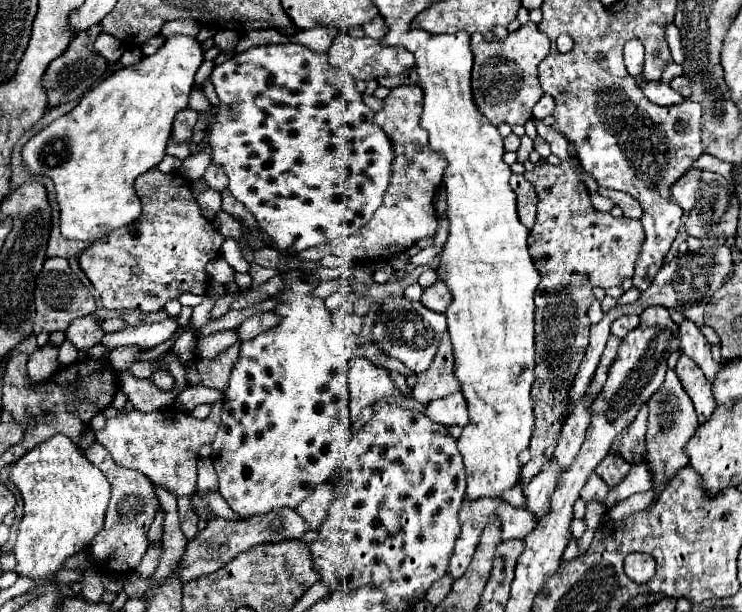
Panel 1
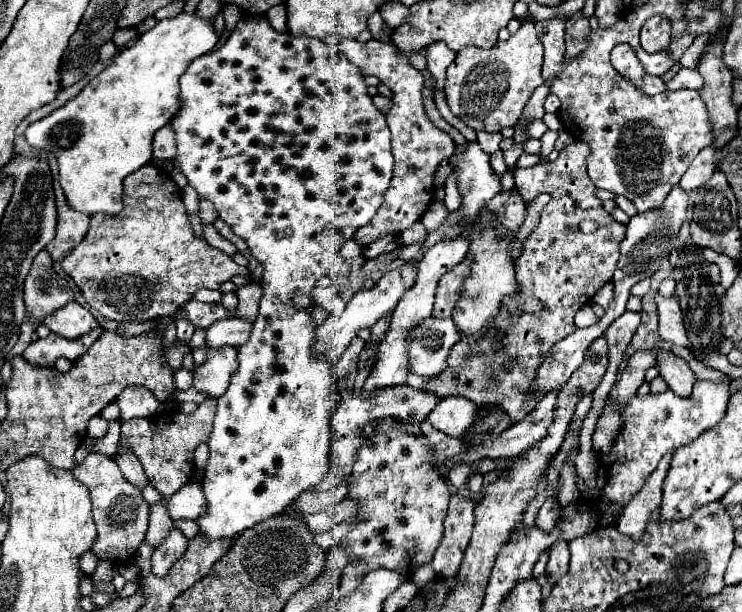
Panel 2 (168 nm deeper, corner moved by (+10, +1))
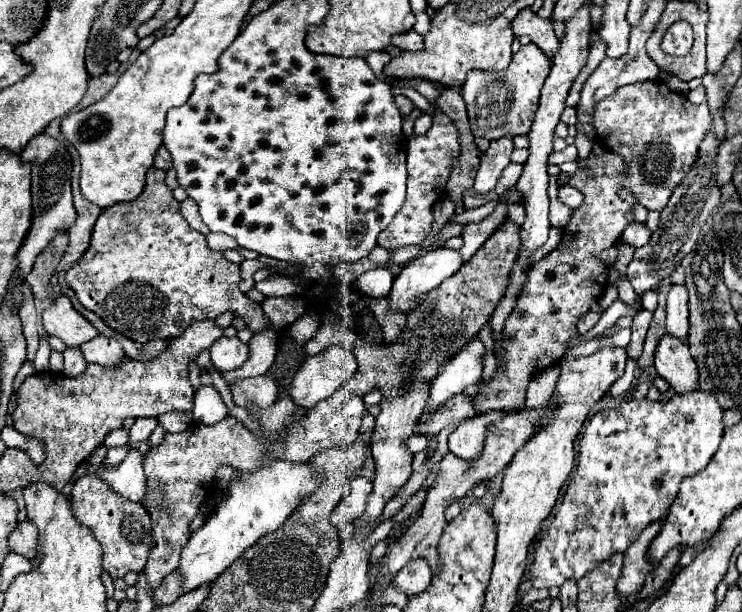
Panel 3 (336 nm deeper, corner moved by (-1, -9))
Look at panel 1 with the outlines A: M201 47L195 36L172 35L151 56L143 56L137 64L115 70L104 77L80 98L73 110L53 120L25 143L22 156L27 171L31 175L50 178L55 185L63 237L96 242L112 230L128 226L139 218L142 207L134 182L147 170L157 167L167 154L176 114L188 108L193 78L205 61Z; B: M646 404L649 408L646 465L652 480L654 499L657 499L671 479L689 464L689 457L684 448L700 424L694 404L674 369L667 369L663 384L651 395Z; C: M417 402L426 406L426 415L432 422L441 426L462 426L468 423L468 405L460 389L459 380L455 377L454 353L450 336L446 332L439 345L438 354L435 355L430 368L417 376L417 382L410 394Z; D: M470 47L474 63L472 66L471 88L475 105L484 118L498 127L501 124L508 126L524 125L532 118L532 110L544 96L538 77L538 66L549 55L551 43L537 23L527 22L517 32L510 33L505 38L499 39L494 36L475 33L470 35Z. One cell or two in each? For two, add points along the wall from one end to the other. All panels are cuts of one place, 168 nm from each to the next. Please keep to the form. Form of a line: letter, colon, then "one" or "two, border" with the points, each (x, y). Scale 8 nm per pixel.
A: one
B: one
C: two, border (460, 390), (433, 399), (425, 405)
D: one

